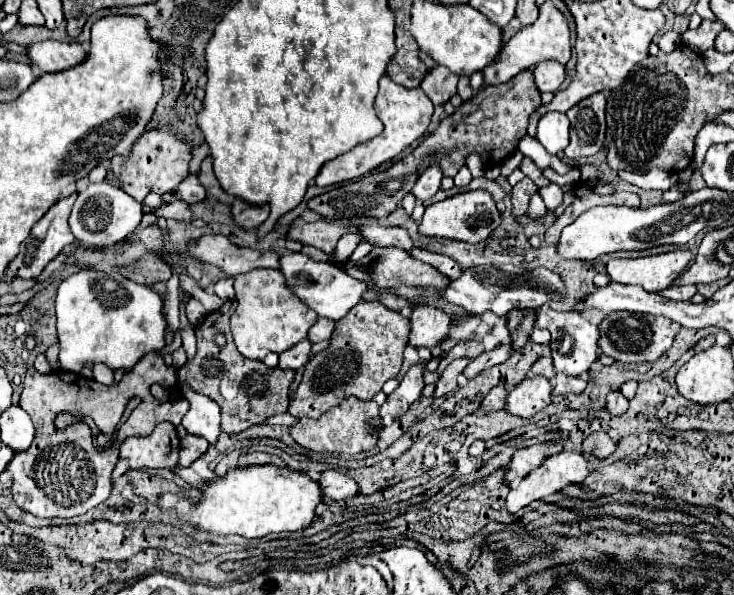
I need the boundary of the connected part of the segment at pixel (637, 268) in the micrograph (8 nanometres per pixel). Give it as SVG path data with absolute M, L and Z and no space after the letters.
M686 248L646 258L614 258L608 260L606 274L610 282L640 286L646 292L660 292L674 282L690 260L692 254Z

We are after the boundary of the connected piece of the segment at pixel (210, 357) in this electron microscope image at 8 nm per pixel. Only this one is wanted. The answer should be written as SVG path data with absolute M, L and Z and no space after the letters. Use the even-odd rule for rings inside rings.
M228 300L224 302L224 306L218 310L218 312L212 312L212 314L206 314L204 320L196 326L196 340L198 340L198 350L196 350L196 356L192 360L188 360L182 368L176 370L176 386L174 390L180 394L184 386L190 386L194 392L200 392L208 398L212 398L214 402L218 402L220 410L222 410L222 428L224 432L242 432L246 428L250 428L252 424L258 424L262 420L266 420L268 416L272 414L282 414L288 410L288 388L294 380L294 372L286 370L282 372L280 368L268 368L264 366L262 362L258 360L246 360L244 356L240 356L240 352L234 348L234 342L232 342L232 336L230 336L230 316L234 314L234 308L236 308L236 300ZM222 332L228 340L228 344L224 346L212 346L212 336Z

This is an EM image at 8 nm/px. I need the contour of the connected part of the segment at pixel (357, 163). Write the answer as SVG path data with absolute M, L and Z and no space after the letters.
M386 74L380 78L380 90L378 90L374 106L376 106L376 114L378 114L380 122L384 124L382 134L376 136L374 140L358 144L350 152L326 162L326 166L322 166L320 174L316 176L316 186L330 186L330 184L338 184L338 182L358 180L358 178L370 174L380 164L396 158L404 148L408 148L414 140L418 140L420 136L426 134L430 116L434 112L434 104L422 92L422 88L412 88L412 90L402 88L402 86L394 84Z

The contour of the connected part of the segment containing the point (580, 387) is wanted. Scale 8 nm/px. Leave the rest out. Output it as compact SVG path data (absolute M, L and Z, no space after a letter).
M560 372L556 374L556 386L554 386L554 394L580 394L586 388L586 380L584 378L570 378L570 376L562 376Z

